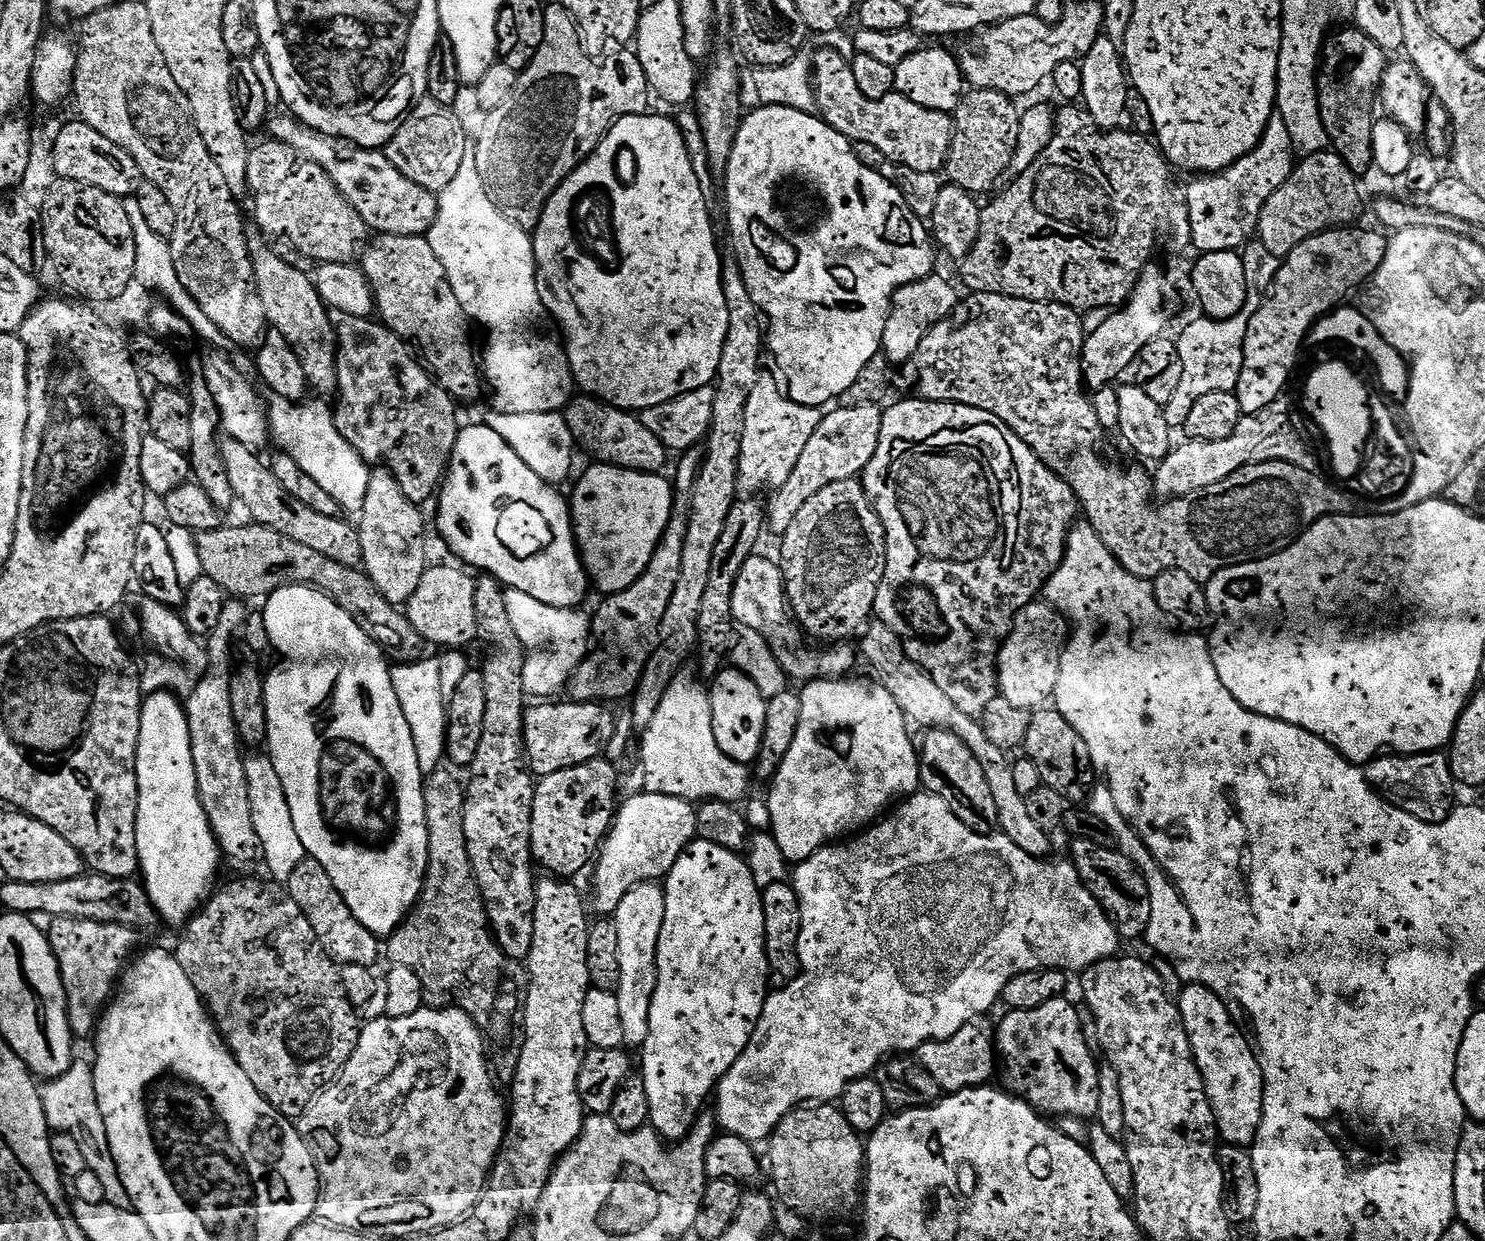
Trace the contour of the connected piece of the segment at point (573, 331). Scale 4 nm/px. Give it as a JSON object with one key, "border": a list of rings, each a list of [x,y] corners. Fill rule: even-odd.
{"border":[[[624,116],[617,120],[608,133],[600,140],[595,148],[581,164],[568,175],[554,190],[554,194],[546,202],[540,212],[538,226],[531,233],[536,259],[536,281],[544,303],[550,307],[551,315],[565,324],[563,339],[566,341],[568,361],[572,367],[575,383],[580,384],[585,393],[599,398],[605,404],[613,404],[616,408],[625,409],[633,414],[643,413],[644,409],[652,406],[662,406],[662,402],[670,402],[690,390],[709,387],[715,381],[720,363],[722,362],[722,346],[726,346],[726,334],[730,326],[730,310],[726,310],[726,294],[722,294],[722,251],[716,245],[716,232],[712,229],[712,218],[708,214],[708,198],[700,189],[698,178],[692,169],[692,157],[680,133],[679,123],[675,119],[667,120],[664,116]],[[589,186],[606,186],[615,199],[616,224],[620,229],[620,244],[624,248],[624,272],[615,276],[611,270],[598,264],[588,264],[588,254],[576,252],[576,244],[572,244],[572,232],[568,232],[568,208],[574,208],[574,197]],[[572,260],[584,260],[584,264],[576,264],[572,268]]]}

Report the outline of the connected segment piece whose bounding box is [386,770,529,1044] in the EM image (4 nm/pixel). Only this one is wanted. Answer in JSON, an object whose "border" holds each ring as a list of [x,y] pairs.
{"border":[[[437,770],[424,777],[424,801],[428,823],[428,872],[424,875],[424,889],[416,907],[404,918],[403,924],[387,937],[386,956],[395,966],[406,966],[418,974],[424,987],[425,1001],[433,1008],[460,1008],[481,1028],[489,1041],[508,1044],[524,1038],[524,1001],[529,985],[525,965],[511,960],[498,946],[484,909],[480,887],[472,874],[472,863],[466,846],[464,829],[465,785],[452,772]]]}

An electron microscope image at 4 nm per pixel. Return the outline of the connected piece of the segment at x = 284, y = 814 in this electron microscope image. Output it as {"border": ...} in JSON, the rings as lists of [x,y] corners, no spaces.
{"border":[[[249,755],[245,759],[246,782],[250,786],[250,804],[254,814],[254,828],[258,830],[258,838],[264,847],[263,863],[268,863],[272,871],[271,879],[276,882],[287,882],[290,874],[298,867],[298,862],[306,858],[302,838],[298,838],[298,830],[294,830],[294,818],[290,818],[290,802],[286,802],[286,790],[282,790],[282,778],[278,778],[278,770],[274,770],[272,757]]]}

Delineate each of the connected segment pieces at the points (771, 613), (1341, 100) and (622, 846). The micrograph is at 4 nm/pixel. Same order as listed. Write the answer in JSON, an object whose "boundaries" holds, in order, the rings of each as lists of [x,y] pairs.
{"boundaries":[[[[754,554],[742,566],[738,582],[734,582],[732,595],[732,619],[740,628],[758,630],[768,640],[772,653],[778,658],[782,670],[793,681],[811,682],[821,678],[844,678],[852,668],[852,652],[844,642],[835,646],[824,646],[819,652],[816,648],[800,648],[802,633],[796,623],[784,595],[784,573],[775,559],[767,560],[761,554]]],[[[1355,26],[1344,27],[1333,31],[1325,39],[1320,67],[1316,73],[1316,93],[1331,151],[1340,156],[1342,162],[1346,162],[1351,172],[1363,174],[1367,168],[1373,167],[1372,107],[1375,109],[1378,104],[1386,54]]],[[[643,790],[637,792],[637,796],[619,805],[612,829],[604,837],[594,864],[596,897],[590,904],[594,912],[596,907],[595,915],[600,918],[615,917],[622,898],[638,885],[663,881],[674,862],[678,862],[689,844],[697,839],[693,801]]]]}

